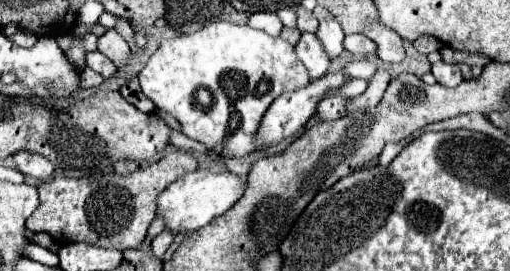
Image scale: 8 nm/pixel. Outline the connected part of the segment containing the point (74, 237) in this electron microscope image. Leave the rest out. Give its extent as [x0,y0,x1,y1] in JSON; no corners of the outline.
[25,151,197,249]

